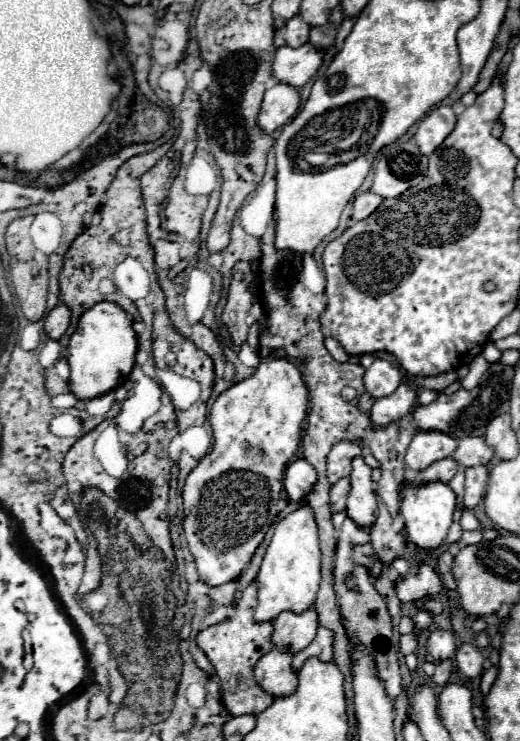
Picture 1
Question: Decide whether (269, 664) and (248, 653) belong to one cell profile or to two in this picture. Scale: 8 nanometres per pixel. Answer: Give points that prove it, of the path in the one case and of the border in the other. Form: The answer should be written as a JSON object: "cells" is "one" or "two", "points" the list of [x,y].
{"cells":"two","points":[[274,648],[256,663],[253,670],[256,683],[259,683],[260,687],[274,698]]}

